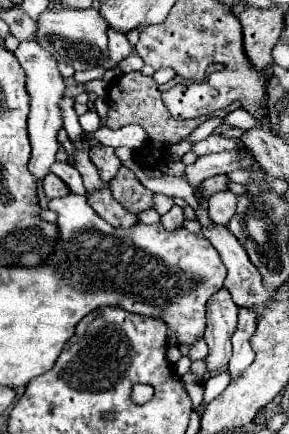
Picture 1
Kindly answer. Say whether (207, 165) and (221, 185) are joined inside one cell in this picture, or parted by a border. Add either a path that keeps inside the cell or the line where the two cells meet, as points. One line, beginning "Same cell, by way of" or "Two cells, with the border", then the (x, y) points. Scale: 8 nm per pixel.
Two cells, with the border (199, 193), (202, 191), (202, 184), (205, 179), (208, 179), (209, 177), (214, 177), (215, 175), (227, 174)

